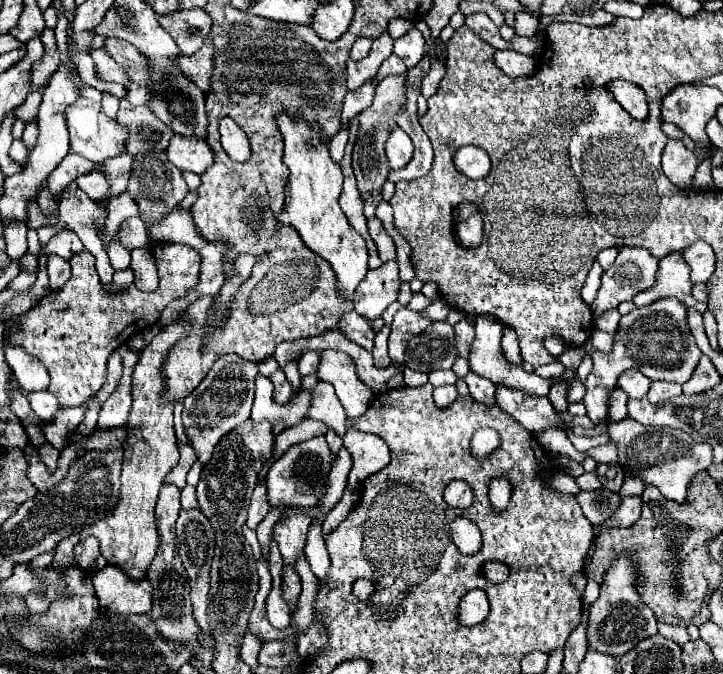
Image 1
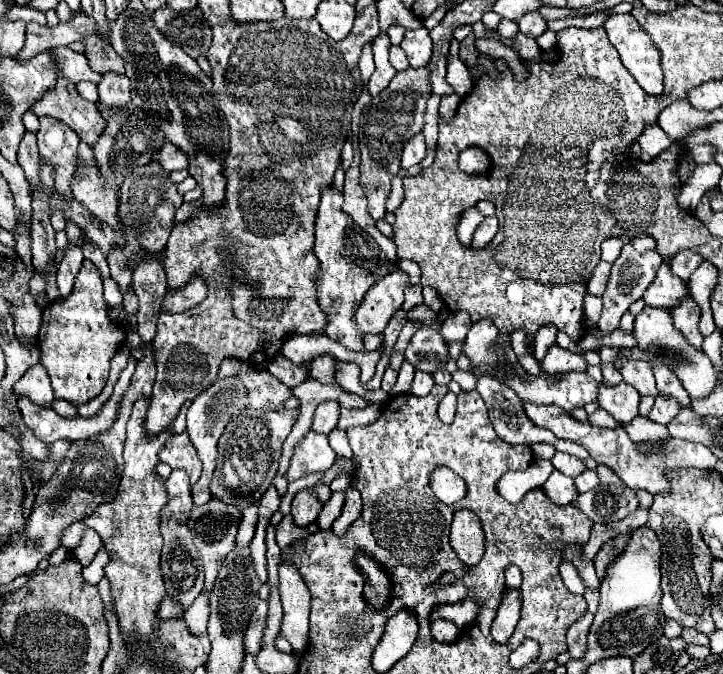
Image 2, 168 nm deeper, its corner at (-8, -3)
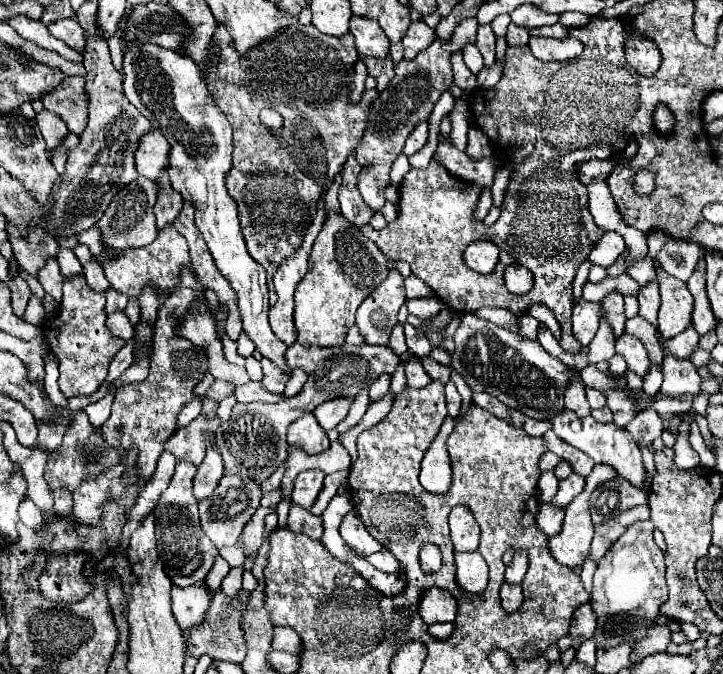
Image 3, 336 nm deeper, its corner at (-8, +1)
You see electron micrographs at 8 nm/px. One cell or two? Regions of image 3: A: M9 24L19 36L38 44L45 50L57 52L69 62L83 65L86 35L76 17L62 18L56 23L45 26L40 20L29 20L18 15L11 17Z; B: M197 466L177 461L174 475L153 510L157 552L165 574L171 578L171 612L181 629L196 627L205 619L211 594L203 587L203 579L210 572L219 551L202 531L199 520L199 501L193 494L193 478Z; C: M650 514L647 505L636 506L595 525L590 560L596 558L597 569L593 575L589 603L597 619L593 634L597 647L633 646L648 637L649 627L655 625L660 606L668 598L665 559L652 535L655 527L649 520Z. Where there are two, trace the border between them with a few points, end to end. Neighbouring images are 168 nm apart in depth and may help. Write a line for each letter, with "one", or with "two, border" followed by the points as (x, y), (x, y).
A: two, border (47, 26), (47, 29), (53, 36), (82, 53)
B: two, border (201, 584), (192, 584), (186, 587), (173, 586)
C: two, border (648, 519), (632, 523), (597, 563)

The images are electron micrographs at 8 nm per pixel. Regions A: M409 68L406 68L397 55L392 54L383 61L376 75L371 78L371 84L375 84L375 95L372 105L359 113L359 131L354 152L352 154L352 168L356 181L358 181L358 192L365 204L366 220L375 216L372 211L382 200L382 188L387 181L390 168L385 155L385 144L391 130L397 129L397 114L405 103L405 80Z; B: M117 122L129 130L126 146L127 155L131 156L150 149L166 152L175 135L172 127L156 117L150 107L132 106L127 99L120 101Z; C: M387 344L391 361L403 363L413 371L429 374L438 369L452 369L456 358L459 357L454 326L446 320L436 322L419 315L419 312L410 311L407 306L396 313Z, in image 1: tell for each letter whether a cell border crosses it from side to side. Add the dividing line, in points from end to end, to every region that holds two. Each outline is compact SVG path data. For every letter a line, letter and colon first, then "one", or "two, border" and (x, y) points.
A: two, border (404, 76), (389, 75), (375, 84)
B: one
C: two, border (432, 321), (422, 332), (417, 333), (407, 343), (403, 362)

